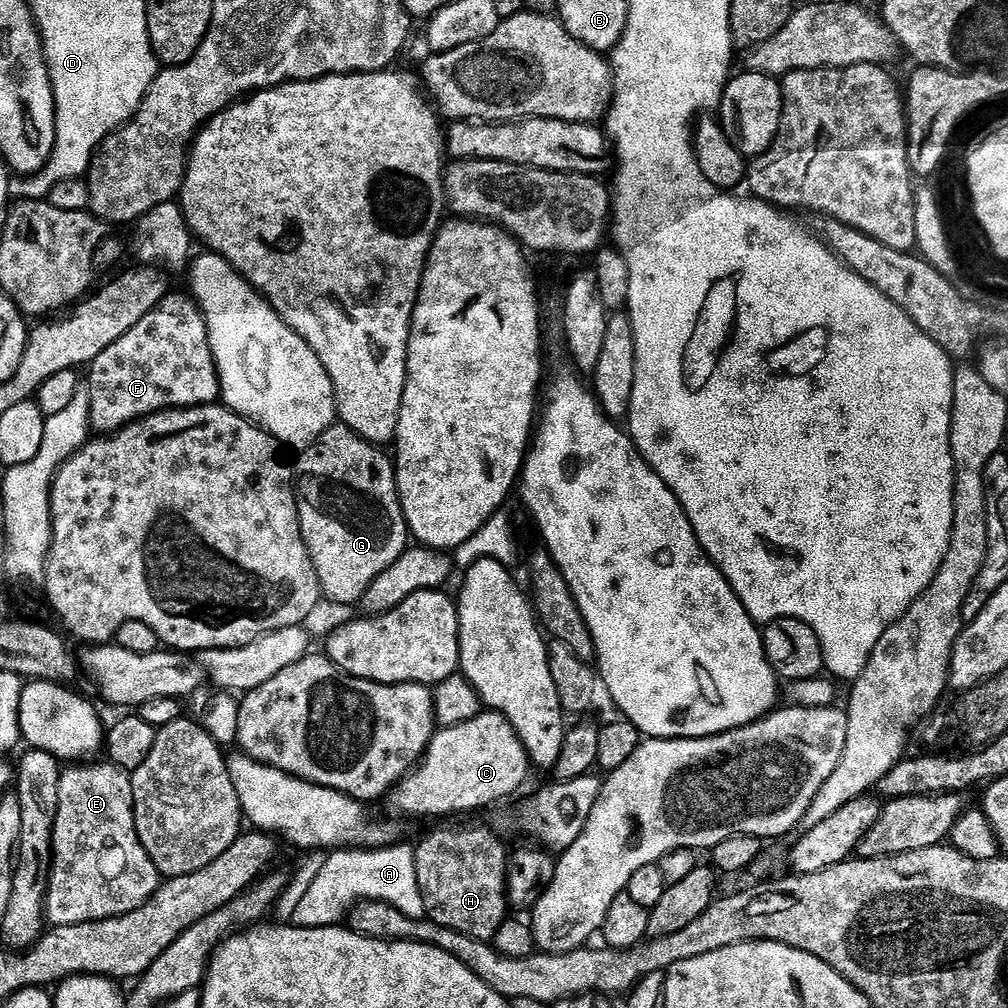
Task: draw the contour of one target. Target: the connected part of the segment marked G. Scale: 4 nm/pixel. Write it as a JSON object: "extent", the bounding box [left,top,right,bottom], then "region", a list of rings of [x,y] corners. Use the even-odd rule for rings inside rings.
{"extent":[294,422,409,604],"region":[[[337,422],[294,460],[294,472],[298,477],[294,487],[302,538],[306,542],[306,550],[310,550],[325,601],[356,604],[363,596],[365,599],[372,583],[409,547],[408,524],[404,521],[404,511],[396,489],[396,466],[393,457],[384,452],[387,451],[383,447],[363,440],[354,430]]]}

